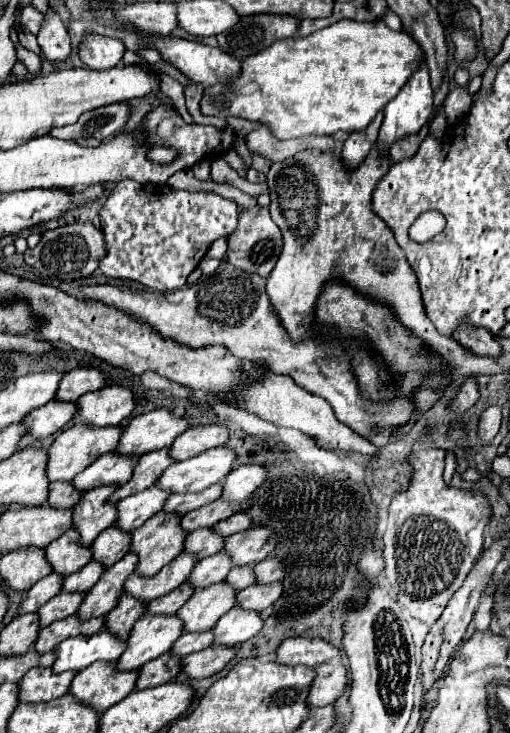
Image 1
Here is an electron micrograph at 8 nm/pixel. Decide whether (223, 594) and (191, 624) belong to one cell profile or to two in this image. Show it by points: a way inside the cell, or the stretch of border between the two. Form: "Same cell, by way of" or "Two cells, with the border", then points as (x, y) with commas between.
Same cell, by way of (197, 624)

